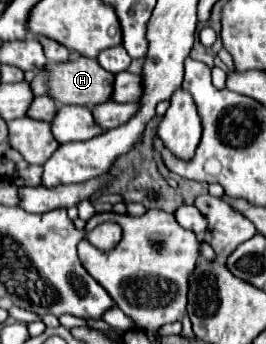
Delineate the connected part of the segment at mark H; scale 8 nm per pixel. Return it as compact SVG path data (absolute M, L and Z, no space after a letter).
M80 56L64 64L46 64L50 70L50 94L58 104L104 104L112 96L112 74L96 60Z

